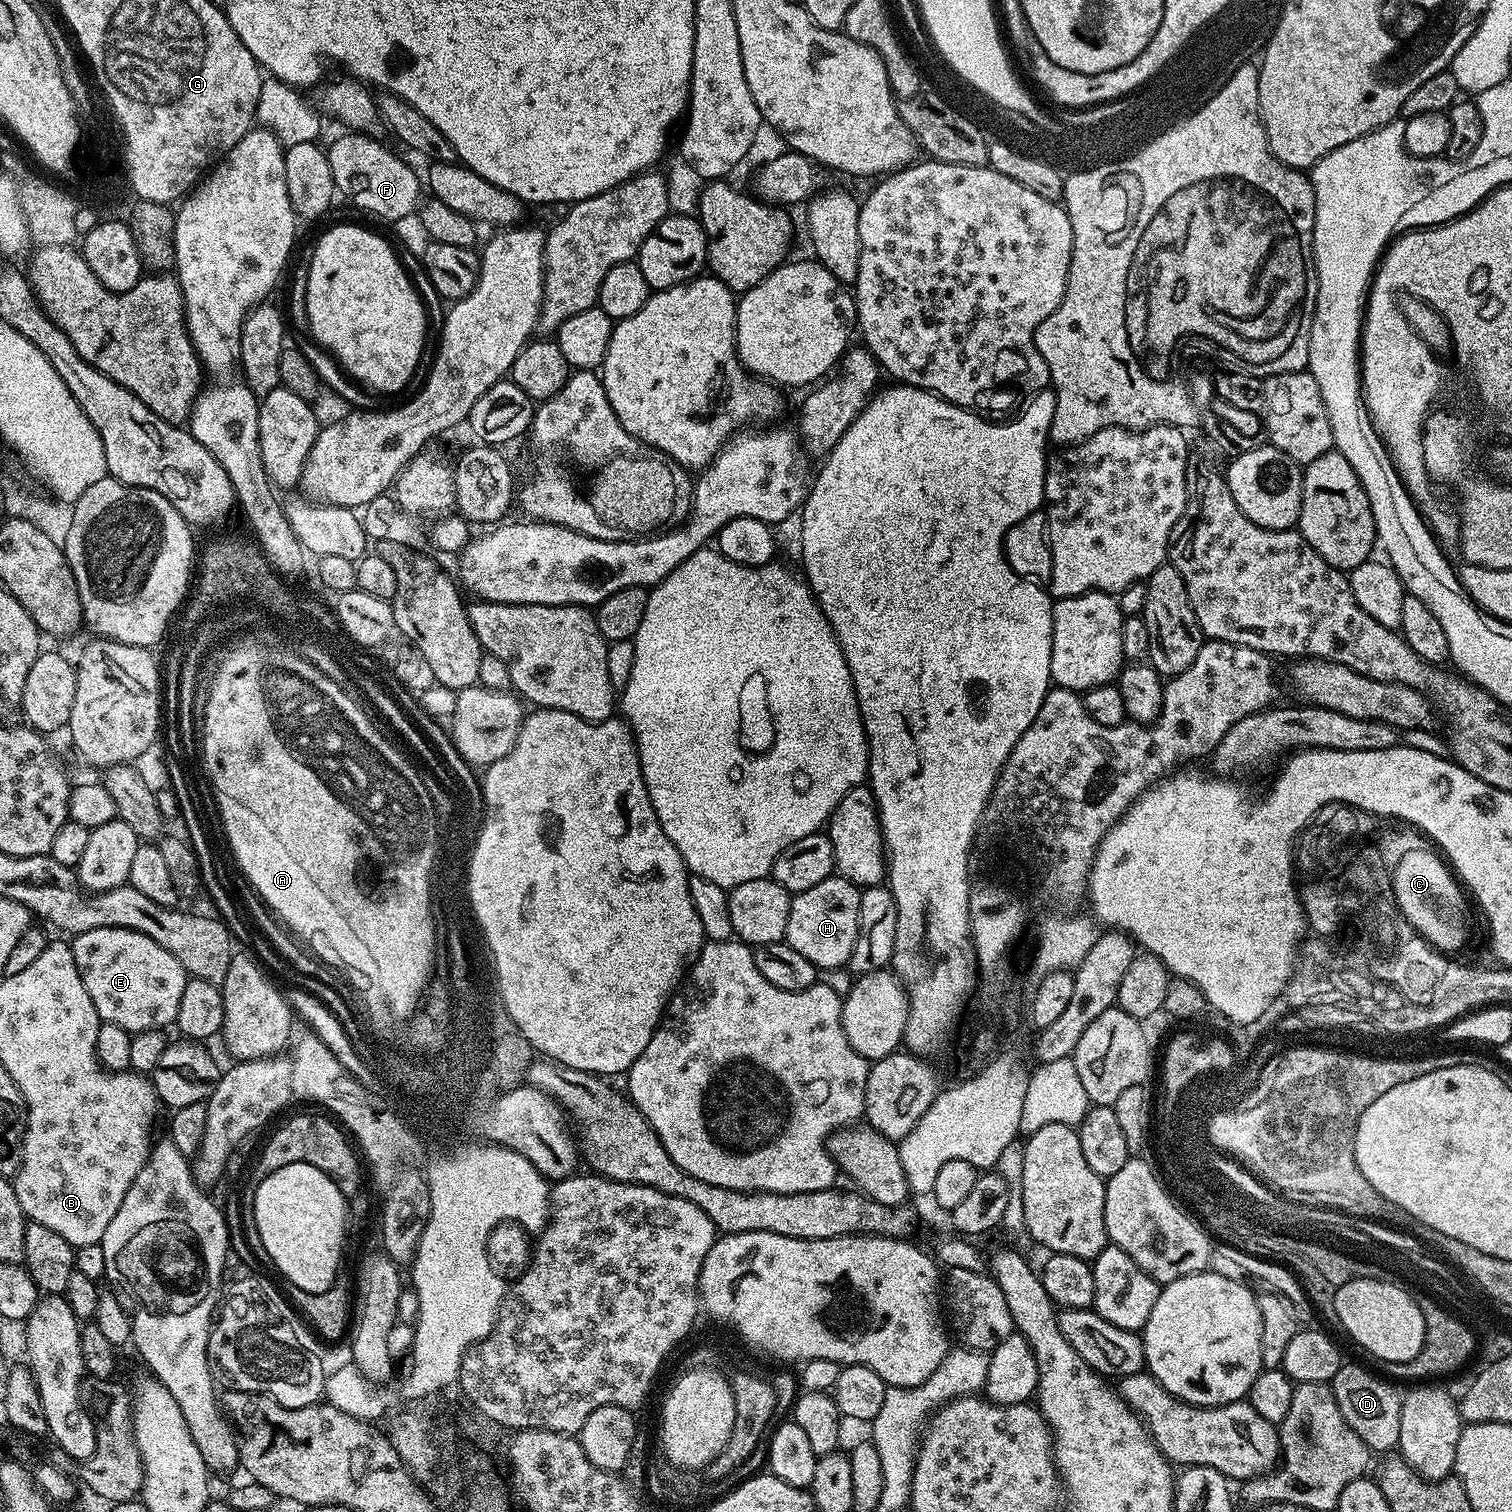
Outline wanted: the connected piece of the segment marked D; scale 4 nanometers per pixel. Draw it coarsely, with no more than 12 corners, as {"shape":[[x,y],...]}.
{"shape":[[1360,1364],[1330,1381],[1373,1453],[1400,1442],[1401,1393]]}

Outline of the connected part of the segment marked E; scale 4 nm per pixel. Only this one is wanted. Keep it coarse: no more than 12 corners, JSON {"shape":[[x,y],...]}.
{"shape":[[132,928],[77,932],[82,986],[129,1034],[175,1025],[190,977]]}

